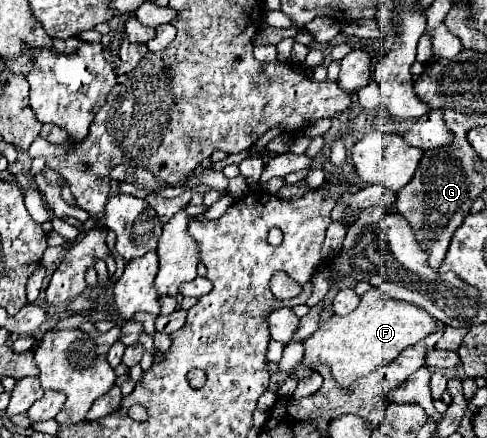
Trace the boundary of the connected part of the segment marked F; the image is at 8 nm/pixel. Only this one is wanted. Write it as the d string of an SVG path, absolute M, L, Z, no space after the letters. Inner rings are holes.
M370 288L352 314L330 316L314 334L310 334L310 338L302 340L302 368L314 372L316 366L326 364L338 386L348 388L360 376L366 376L374 368L392 362L404 348L416 344L426 334L434 332L434 328L434 318L428 312L416 308L414 304L392 300L378 288Z

